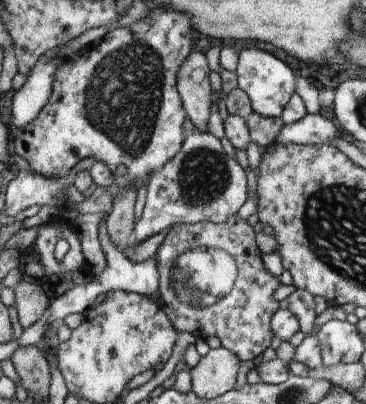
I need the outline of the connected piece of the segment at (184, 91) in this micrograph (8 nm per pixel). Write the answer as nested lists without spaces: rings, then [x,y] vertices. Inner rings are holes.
[[[193,53],[193,57],[183,63],[179,73],[179,89],[185,101],[185,109],[201,133],[207,133],[215,93],[209,81],[209,73],[209,63],[203,53]]]

